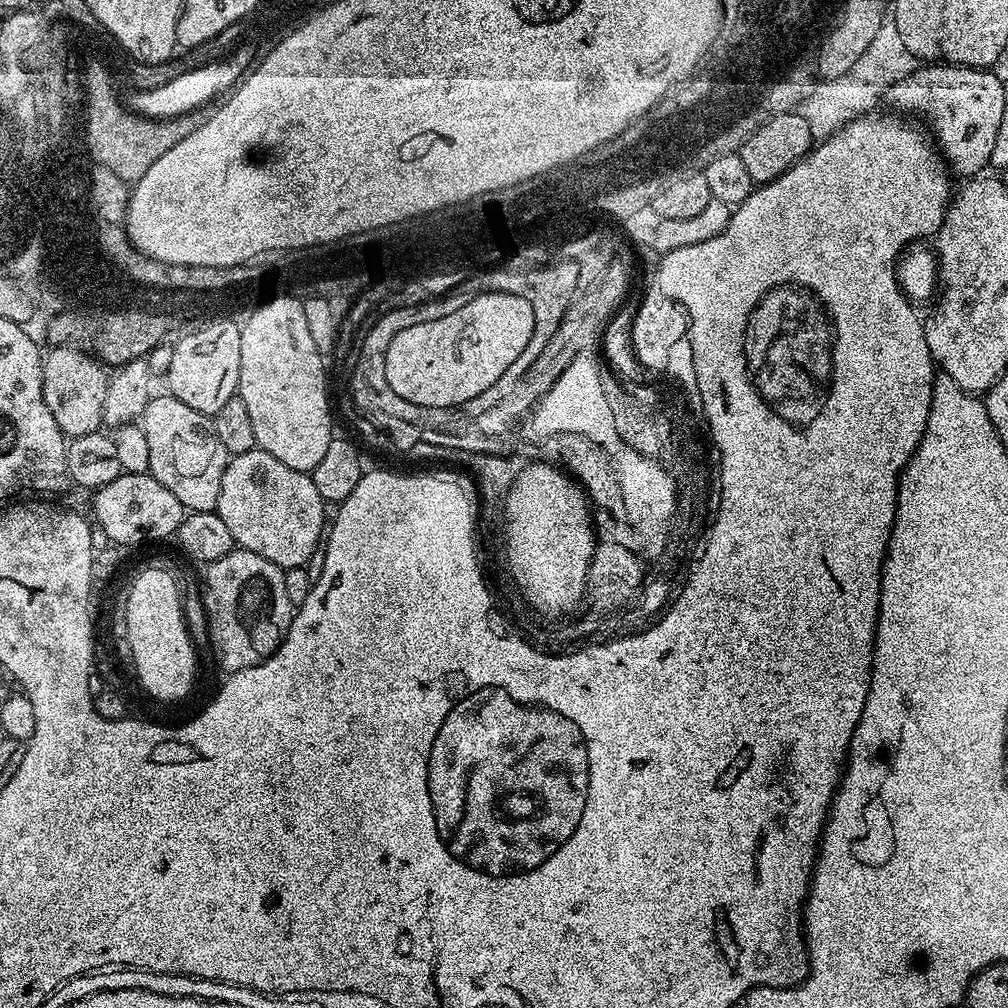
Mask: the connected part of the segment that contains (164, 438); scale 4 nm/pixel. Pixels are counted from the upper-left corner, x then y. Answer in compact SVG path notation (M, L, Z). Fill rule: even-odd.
M170 394L163 395L153 395L138 420L146 434L146 447L150 450L148 472L155 480L162 482L162 486L166 486L166 490L170 490L170 494L174 494L174 498L178 498L188 512L213 511L222 490L222 474L226 474L230 459L226 446L218 442L218 434L214 434L211 419L205 413L194 410L194 406L186 406L186 402L178 402L178 398Z

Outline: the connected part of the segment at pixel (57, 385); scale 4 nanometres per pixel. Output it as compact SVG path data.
M75 346L56 347L42 360L42 390L46 406L50 406L50 414L54 414L54 422L58 422L68 438L101 431L109 378L105 365L87 351L79 352Z

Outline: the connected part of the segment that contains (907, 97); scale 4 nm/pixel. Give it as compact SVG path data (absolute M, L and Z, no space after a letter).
M920 66L916 76L908 76L905 80L898 81L888 92L889 102L898 111L928 112L928 124L936 135L935 143L938 145L939 155L943 159L945 156L949 164L947 167L953 173L956 171L958 175L964 176L963 178L975 177L987 169L984 168L987 164L993 163L998 152L996 139L999 138L1000 127L1004 124L1004 96L1006 96L1006 89L995 71L959 66Z

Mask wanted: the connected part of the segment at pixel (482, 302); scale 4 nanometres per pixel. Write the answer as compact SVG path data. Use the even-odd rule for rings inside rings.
M505 291L465 300L454 314L402 330L386 350L386 382L396 396L422 407L454 408L494 386L526 348L534 330L530 302Z

